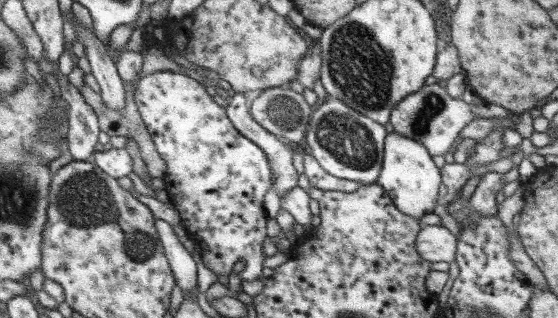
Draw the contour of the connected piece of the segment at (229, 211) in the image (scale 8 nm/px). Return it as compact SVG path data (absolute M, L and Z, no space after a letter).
M170 70L160 71L151 75L146 75L139 81L138 87L135 89L135 102L138 106L142 121L150 134L152 141L156 147L156 151L160 154L160 157L166 162L166 174L162 179L163 187L169 194L171 203L175 206L175 209L179 212L181 218L181 229L184 233L191 236L196 241L205 243L208 250L201 255L202 262L205 268L208 268L216 275L224 275L225 277L231 277L233 275L233 267L237 261L245 262L245 269L238 273L238 277L245 281L255 281L255 279L263 279L263 269L265 269L265 239L267 239L267 211L265 211L265 205L263 205L263 197L269 193L269 189L272 189L273 181L273 167L269 163L269 155L265 153L264 148L259 147L255 141L243 135L235 125L233 125L232 119L227 117L227 111L225 107L221 107L213 97L211 93L207 93L207 88L203 84L199 83L195 79L188 77L181 72L175 73Z

